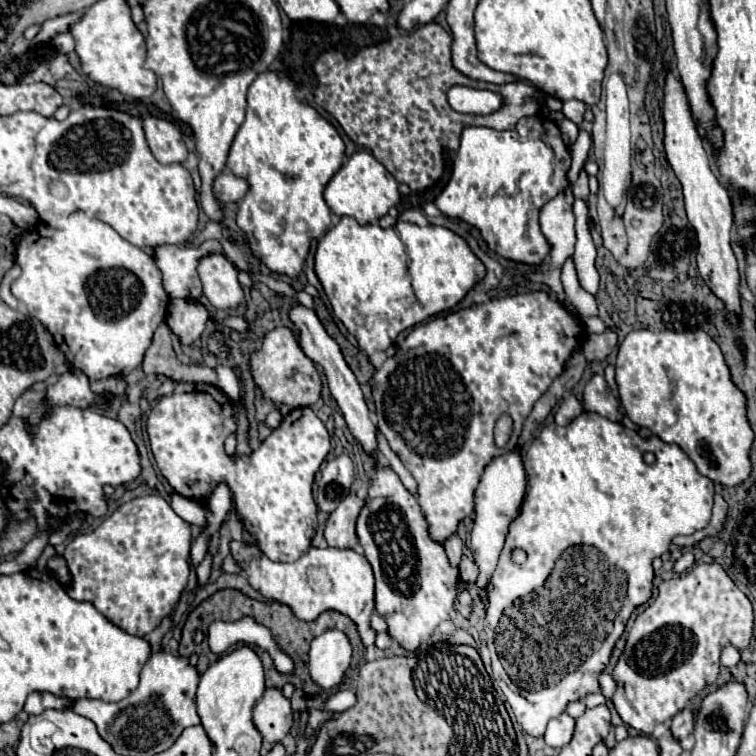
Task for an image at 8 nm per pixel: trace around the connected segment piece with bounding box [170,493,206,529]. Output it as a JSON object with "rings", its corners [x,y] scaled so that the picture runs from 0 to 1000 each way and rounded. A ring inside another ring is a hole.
{"rings":[[[230,652],[230,655],[228,655],[228,663],[225,663],[225,671],[228,671],[246,692],[259,694],[259,697],[265,697],[265,700],[272,697],[272,679],[270,679],[270,673],[267,673],[262,665],[257,665],[257,663],[251,663],[251,660]]]}

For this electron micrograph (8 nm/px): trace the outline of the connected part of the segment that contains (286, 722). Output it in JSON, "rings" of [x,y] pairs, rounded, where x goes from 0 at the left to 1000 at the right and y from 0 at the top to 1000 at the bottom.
{"rings":[[[352,911],[333,943],[333,954],[349,975],[347,999],[352,999],[384,967],[386,946],[384,927],[373,922],[370,911]]]}

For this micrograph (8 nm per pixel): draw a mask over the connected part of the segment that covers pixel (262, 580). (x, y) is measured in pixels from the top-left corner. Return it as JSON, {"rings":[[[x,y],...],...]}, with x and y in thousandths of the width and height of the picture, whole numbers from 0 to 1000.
{"rings":[[[307,716],[310,739],[328,758],[331,774],[349,790],[381,800],[394,819],[418,819],[429,808],[447,808],[460,813],[474,827],[474,837],[484,856],[495,853],[497,835],[489,829],[489,813],[495,806],[495,758],[481,734],[468,726],[421,726],[413,724],[389,745],[357,742],[352,734],[333,739],[333,721]]]}

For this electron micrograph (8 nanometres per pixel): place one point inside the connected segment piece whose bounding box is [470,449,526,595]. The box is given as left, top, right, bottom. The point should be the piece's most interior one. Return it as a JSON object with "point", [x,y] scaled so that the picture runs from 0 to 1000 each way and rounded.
{"point":[661,652]}

